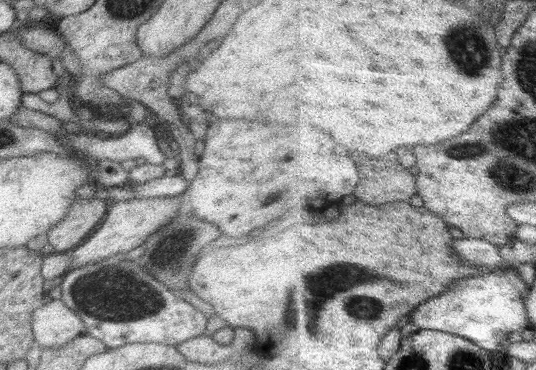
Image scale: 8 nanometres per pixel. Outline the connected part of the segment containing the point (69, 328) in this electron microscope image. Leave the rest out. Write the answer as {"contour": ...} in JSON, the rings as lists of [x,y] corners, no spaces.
{"contour":[[[56,294],[51,295],[48,302],[50,304],[44,304],[32,316],[33,336],[41,349],[63,348],[66,343],[85,333],[85,325],[80,316]]]}

